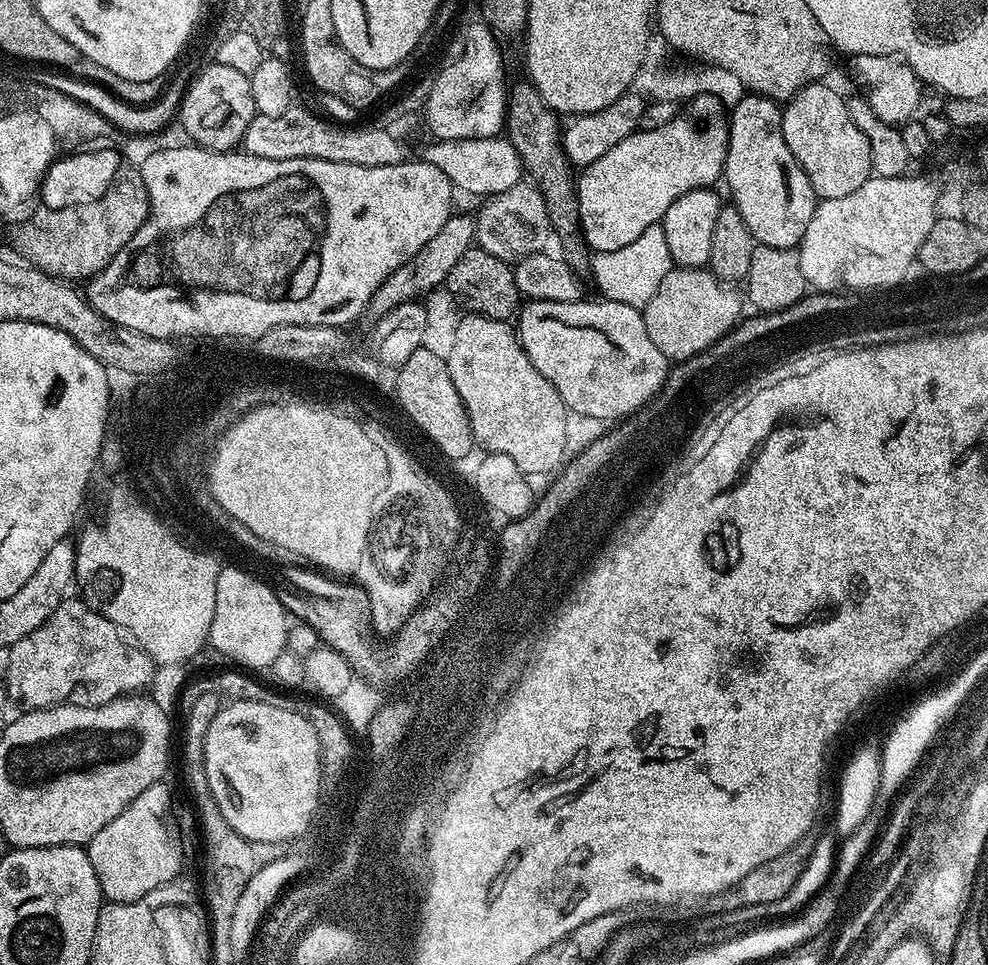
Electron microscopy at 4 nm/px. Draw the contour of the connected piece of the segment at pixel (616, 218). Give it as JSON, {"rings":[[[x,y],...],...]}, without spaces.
{"rings":[[[700,93],[687,101],[688,109],[677,114],[672,121],[667,122],[664,126],[659,126],[656,130],[637,130],[632,135],[627,136],[622,142],[618,142],[618,146],[614,146],[614,150],[606,150],[606,154],[602,154],[602,158],[598,158],[598,162],[588,165],[579,173],[578,179],[575,181],[576,197],[578,198],[578,210],[580,211],[580,230],[584,234],[584,240],[588,244],[589,249],[593,253],[613,252],[614,250],[622,250],[622,246],[630,246],[630,242],[634,242],[634,238],[638,238],[638,234],[642,234],[642,230],[646,230],[652,224],[658,224],[663,221],[666,210],[670,210],[670,206],[674,206],[674,202],[678,202],[678,198],[682,198],[682,194],[686,194],[695,188],[712,188],[715,180],[721,179],[724,171],[724,159],[726,158],[726,150],[728,149],[728,118],[729,113],[723,102],[712,94]]]}

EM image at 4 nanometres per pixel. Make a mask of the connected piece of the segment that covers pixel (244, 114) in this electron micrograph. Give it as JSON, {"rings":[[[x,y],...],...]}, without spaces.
{"rings":[[[212,62],[196,73],[185,90],[178,123],[184,127],[193,145],[207,148],[210,152],[231,152],[243,141],[246,126],[250,126],[257,114],[249,76],[230,70],[230,66]]]}

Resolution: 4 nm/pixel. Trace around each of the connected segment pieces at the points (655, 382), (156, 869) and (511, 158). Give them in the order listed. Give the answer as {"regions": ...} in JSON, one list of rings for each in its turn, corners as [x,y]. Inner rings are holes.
{"regions":[[[[581,298],[574,302],[553,300],[528,300],[519,309],[514,320],[516,335],[526,350],[526,358],[558,390],[569,413],[586,416],[594,422],[597,416],[614,416],[634,408],[640,401],[648,403],[664,385],[670,371],[670,361],[654,346],[650,334],[646,334],[644,313],[626,302],[614,302],[603,298],[588,300]]],[[[167,783],[151,784],[88,841],[86,851],[94,874],[98,874],[100,894],[105,901],[114,904],[134,902],[150,890],[163,884],[171,884],[180,872],[180,848],[168,833],[164,815],[172,808],[172,792]]],[[[491,136],[490,138],[454,138],[453,140],[433,139],[422,152],[422,159],[430,162],[437,170],[442,170],[450,178],[457,193],[465,192],[468,196],[487,198],[497,196],[521,183],[522,165],[518,150],[507,138]]]]}

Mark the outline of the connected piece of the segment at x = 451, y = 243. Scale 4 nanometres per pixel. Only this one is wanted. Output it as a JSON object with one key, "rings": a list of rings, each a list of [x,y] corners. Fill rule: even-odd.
{"rings":[[[452,215],[446,222],[446,226],[442,226],[442,230],[438,230],[438,234],[434,234],[434,238],[430,238],[430,242],[426,242],[426,246],[422,246],[418,254],[414,254],[414,258],[398,266],[398,270],[394,270],[394,274],[387,276],[382,286],[378,286],[378,290],[374,290],[370,302],[366,305],[369,321],[378,321],[386,314],[390,314],[390,310],[419,301],[422,298],[420,296],[426,292],[434,291],[439,284],[441,287],[447,281],[450,270],[454,270],[458,258],[462,258],[462,254],[466,254],[468,249],[473,247],[475,234],[476,221],[471,215]]]}

